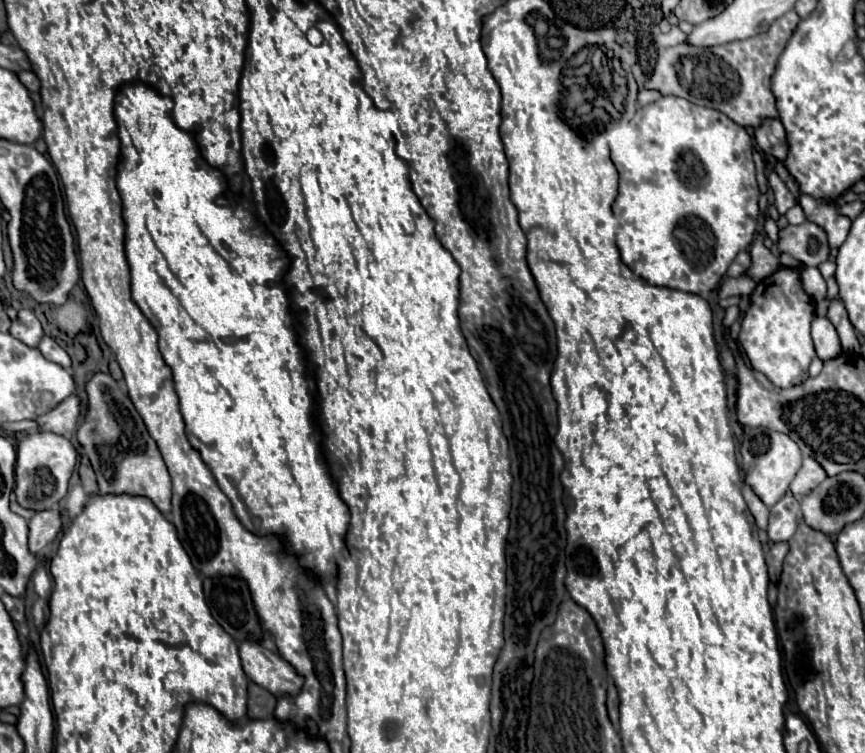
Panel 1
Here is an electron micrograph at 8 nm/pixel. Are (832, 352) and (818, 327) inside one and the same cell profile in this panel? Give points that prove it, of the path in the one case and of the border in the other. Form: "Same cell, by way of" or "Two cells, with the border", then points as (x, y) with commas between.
Same cell, by way of (827, 340)

